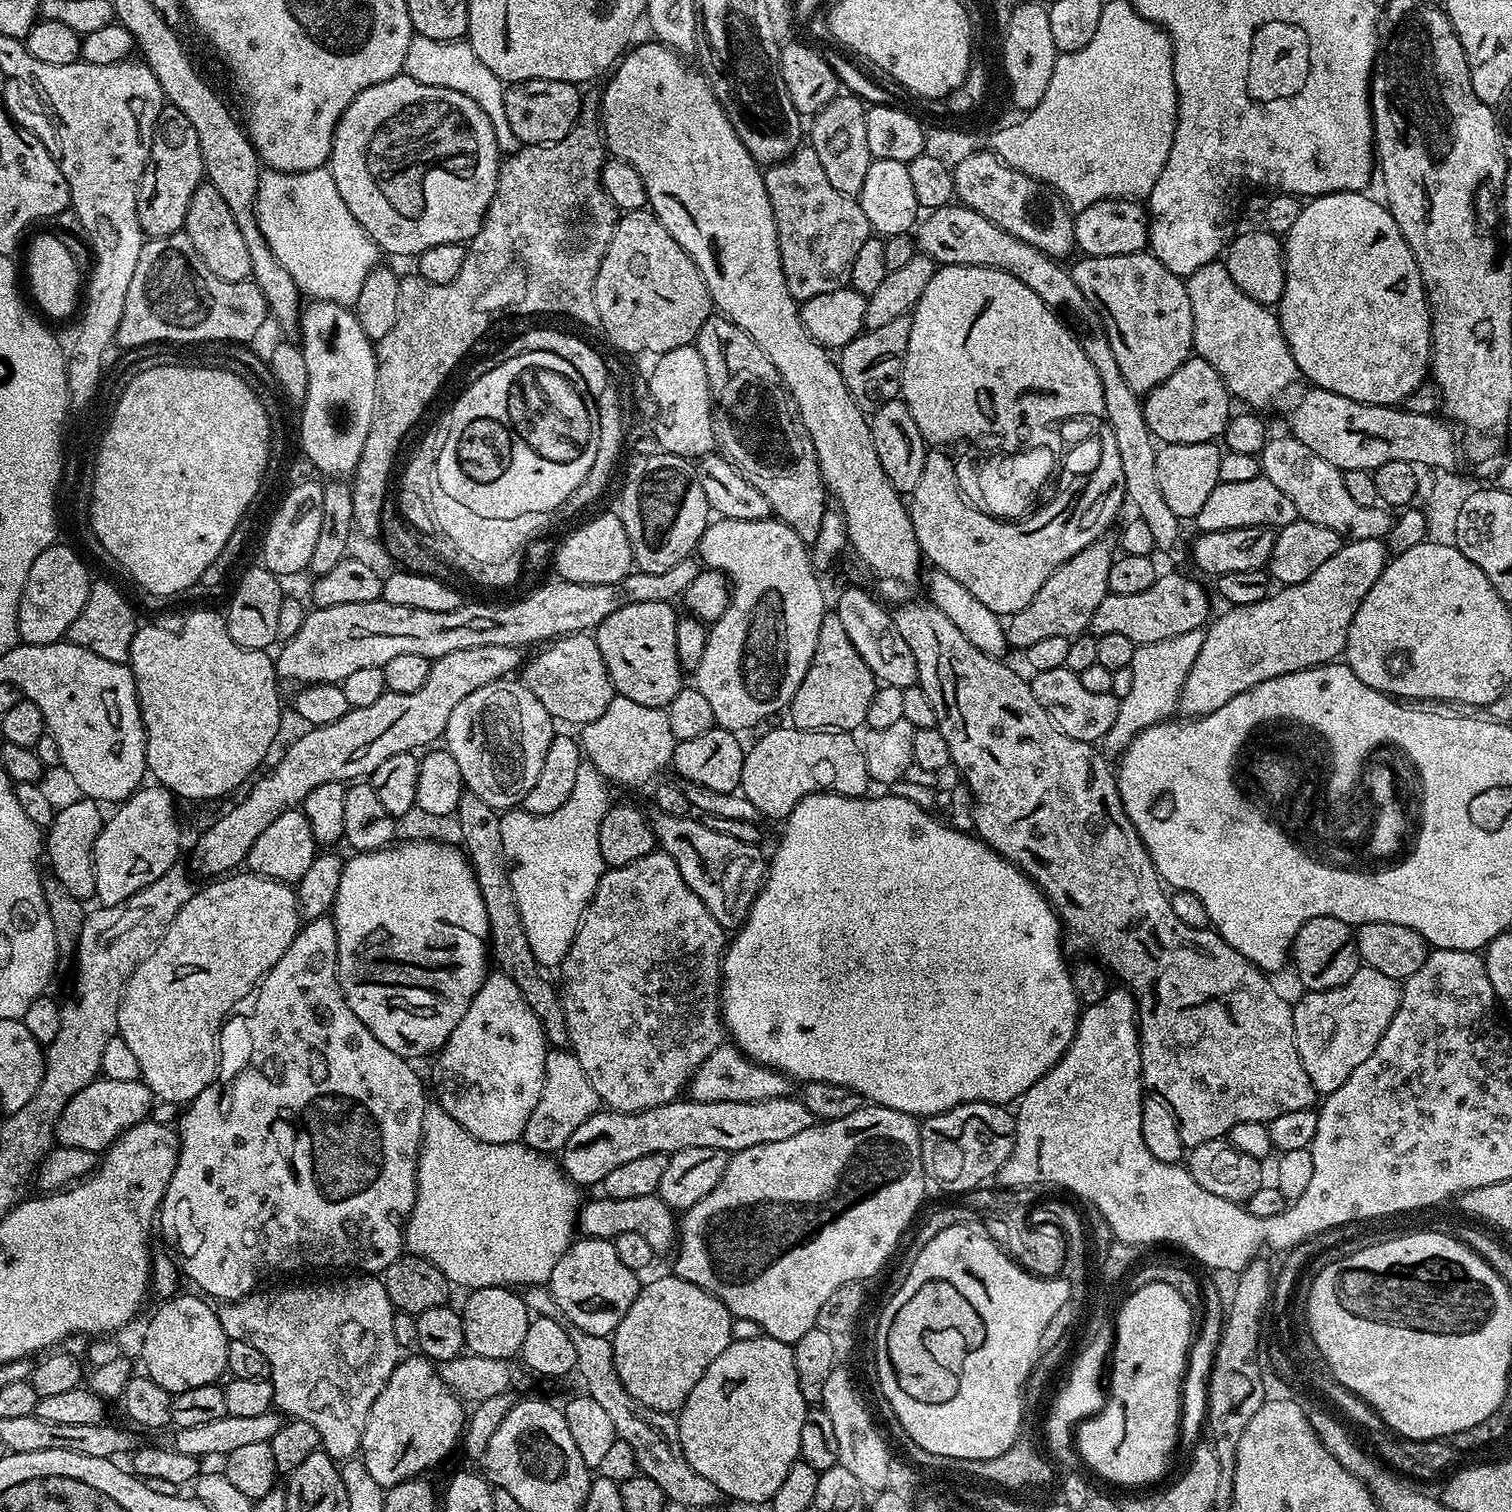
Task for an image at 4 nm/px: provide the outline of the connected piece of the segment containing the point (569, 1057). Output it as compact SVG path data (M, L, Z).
M551 1049L547 1054L544 1067L544 1084L542 1095L530 1122L526 1124L522 1140L528 1147L543 1152L554 1154L563 1149L570 1134L586 1120L599 1111L601 1107L597 1092L589 1084L585 1071L581 1068L575 1055L565 1049Z

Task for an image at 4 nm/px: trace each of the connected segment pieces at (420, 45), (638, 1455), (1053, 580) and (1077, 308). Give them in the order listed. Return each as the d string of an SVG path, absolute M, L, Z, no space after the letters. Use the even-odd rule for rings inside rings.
M413 35L410 47L406 50L403 75L414 78L414 82L422 82L422 86L438 86L466 94L466 98L470 98L470 102L474 102L478 110L490 118L490 126L494 126L494 138L505 157L513 156L522 146L518 134L510 130L510 121L506 118L505 81L500 80L494 70L487 68L478 54L474 54L467 39L435 40Z
M569 1327L570 1342L574 1342L574 1354L576 1355L576 1372L584 1379L587 1395L594 1398L606 1409L616 1431L616 1439L625 1440L634 1450L634 1458L638 1462L640 1472L658 1486L662 1486L662 1494L665 1501L678 1506L690 1506L693 1510L700 1508L715 1509L721 1503L722 1494L714 1482L702 1478L698 1470L686 1462L682 1442L680 1441L680 1426L677 1417L671 1412L654 1410L645 1404L639 1404L637 1400L622 1386L622 1382L616 1373L614 1366L614 1354L612 1353L612 1341L607 1336L598 1334L586 1334L582 1330Z
M1107 539L1095 540L1086 550L1074 554L1046 582L1042 582L1042 590L1034 594L1034 598L1022 610L1007 617L1006 631L1009 645L1013 649L1023 650L1034 646L1034 642L1046 638L1077 637L1080 633L1089 631L1094 610L1098 610L1098 602L1106 598L1110 593L1110 566L1114 559L1114 548L1107 544Z
M951 204L935 208L927 216L927 220L922 220L915 229L914 243L921 255L928 256L937 265L981 265L1002 269L1029 286L1051 308L1066 306L1069 313L1083 316L1093 316L1096 312L1078 289L1066 266L1060 266L1055 257L1006 233L981 212L961 204Z

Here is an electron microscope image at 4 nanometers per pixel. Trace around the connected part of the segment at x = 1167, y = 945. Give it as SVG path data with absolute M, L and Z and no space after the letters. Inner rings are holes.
M923 599L912 600L909 604L900 604L896 609L891 609L894 626L898 628L903 641L910 646L917 663L918 686L930 698L930 706L934 706L936 715L936 729L946 738L946 746L950 746L950 758L954 768L961 772L963 783L968 785L976 801L976 809L972 812L976 819L975 835L979 836L985 844L1020 868L1026 875L1040 887L1048 903L1056 910L1063 931L1072 939L1076 948L1081 948L1081 953L1100 961L1109 973L1116 976L1117 981L1123 982L1138 1009L1138 1027L1140 1030L1140 1075L1144 1077L1144 1086L1149 1093L1162 1097L1168 1103L1170 1110L1176 1115L1178 1134L1182 1134L1185 1149L1191 1150L1202 1142L1210 1142L1227 1137L1234 1126L1242 1122L1258 1122L1263 1124L1278 1118L1278 1114L1290 1114L1290 1110L1315 1109L1318 1104L1318 1093L1310 1082L1310 1074L1302 1066L1302 1058L1298 1058L1298 1046L1294 1038L1294 1018L1292 1017L1292 1004L1284 1001L1284 996L1271 984L1269 977L1261 972L1255 964L1242 954L1238 954L1218 935L1211 927L1191 928L1186 922L1181 922L1178 914L1174 914L1172 901L1165 885L1156 872L1150 854L1144 848L1142 838L1130 822L1126 810L1122 806L1120 791L1116 786L1113 769L1108 769L1106 761L1100 757L1099 747L1082 742L1078 738L1070 738L1058 730L1058 726L1038 706L1038 698L1034 698L1031 683L1023 680L1008 664L1003 664L1003 659L987 656L978 650L967 638L962 635L962 630L942 614L931 602Z

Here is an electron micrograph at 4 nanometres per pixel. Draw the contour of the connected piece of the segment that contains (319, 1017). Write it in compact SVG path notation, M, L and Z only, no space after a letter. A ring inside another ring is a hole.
M331 915L319 916L318 918L307 921L307 923L301 927L300 931L296 933L294 942L290 942L290 946L286 946L286 954L282 954L282 958L278 958L278 962L274 962L272 969L269 970L265 974L263 980L260 981L258 991L254 996L256 1005L247 1013L250 1022L252 1022L252 1042L254 1042L254 1050L256 1050L254 1054L260 1058L260 1062L262 1062L266 1074L264 1074L264 1072L234 1072L232 1076L216 1076L212 1084L206 1086L206 1090L202 1090L202 1094L198 1094L190 1101L179 1117L178 1135L180 1137L180 1153L178 1154L178 1162L174 1166L174 1174L170 1178L170 1182L164 1191L164 1201L160 1203L158 1232L159 1235L161 1232L161 1234L180 1251L180 1260L178 1256L179 1271L183 1273L183 1275L185 1272L185 1274L201 1288L199 1291L203 1293L205 1297L211 1298L213 1301L227 1302L230 1300L240 1300L244 1296L250 1296L261 1287L260 1280L266 1279L267 1276L274 1275L275 1272L300 1272L303 1268L348 1268L344 1270L355 1270L360 1274L382 1274L390 1266L390 1262L394 1262L405 1251L404 1225L416 1201L416 1167L418 1166L418 1158L420 1157L422 1118L424 1117L424 1109L426 1107L426 1099L424 1100L424 1084L420 1081L419 1074L408 1065L411 1063L409 1063L405 1057L394 1054L394 1050L382 1046L382 1042L378 1042L378 1038L374 1038L374 1034L370 1034L370 1030L362 1022L362 1018L358 1018L358 1014L354 1014L354 1010L350 1010L350 1006L344 1000L344 991L340 989L340 979L336 976L337 954L338 938L336 937L336 924L332 921ZM268 1102L270 1102L270 1124L248 1124L248 1120L252 1120L254 1112L258 1112L258 1116L260 1116L260 1108L262 1108L262 1112L264 1112L264 1108L268 1106Z

